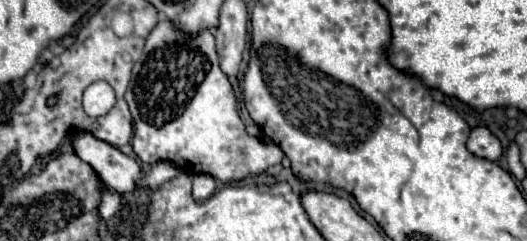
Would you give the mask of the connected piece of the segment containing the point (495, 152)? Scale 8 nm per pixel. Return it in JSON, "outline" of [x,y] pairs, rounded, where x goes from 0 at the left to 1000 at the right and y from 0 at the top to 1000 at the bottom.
{"outline":[[[899,523],[892,539],[884,606],[899,647],[911,647],[911,656],[922,656],[922,664],[934,664],[934,672],[941,672],[953,647],[949,581],[918,523]]]}

